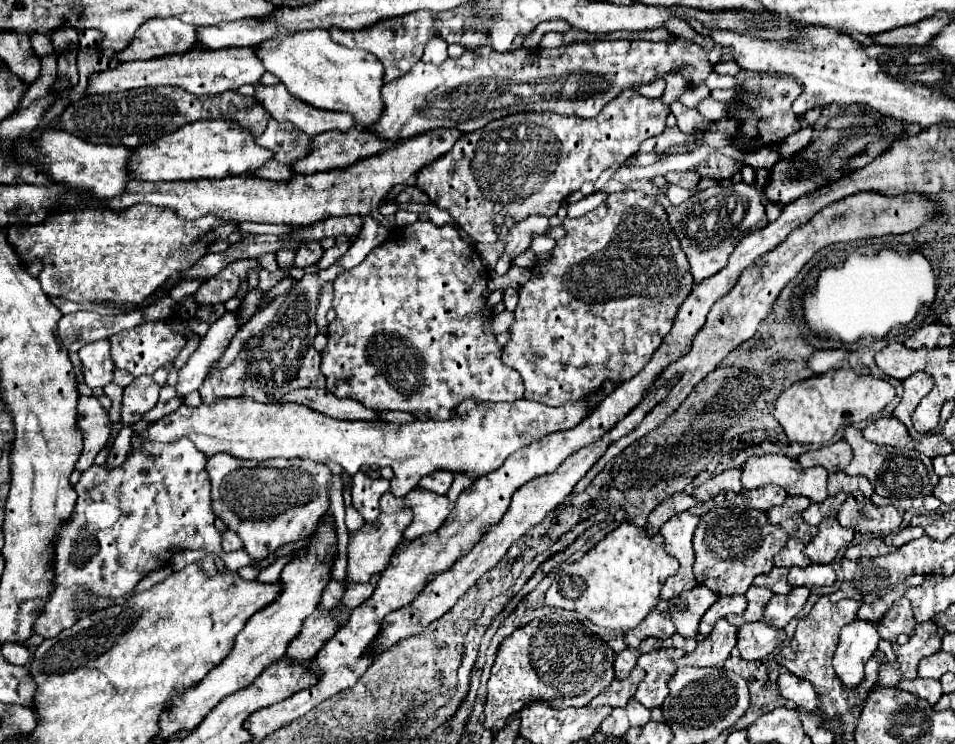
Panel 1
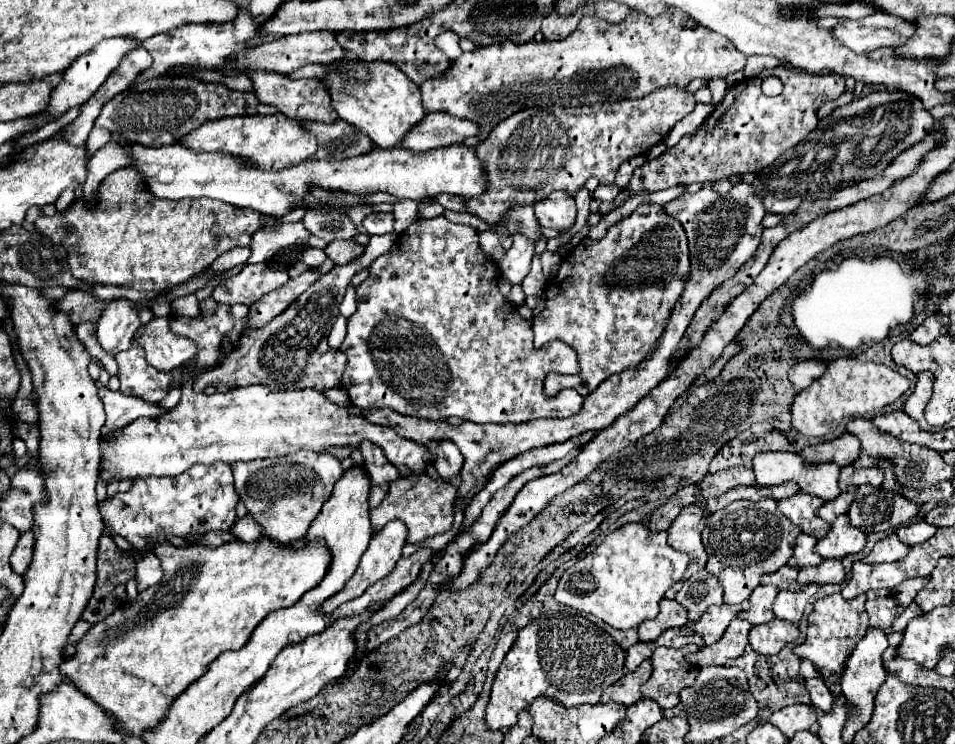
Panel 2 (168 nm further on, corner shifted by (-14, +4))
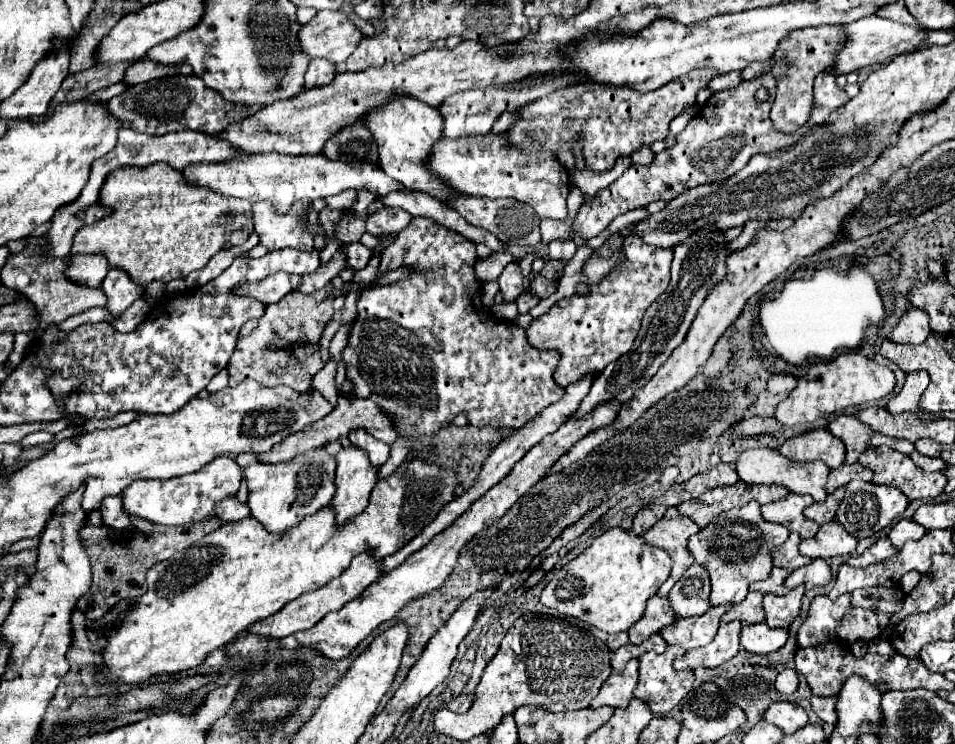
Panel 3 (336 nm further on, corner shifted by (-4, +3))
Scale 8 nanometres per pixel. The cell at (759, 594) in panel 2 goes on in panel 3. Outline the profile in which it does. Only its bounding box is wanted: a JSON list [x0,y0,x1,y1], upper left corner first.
[721,592,765,624]

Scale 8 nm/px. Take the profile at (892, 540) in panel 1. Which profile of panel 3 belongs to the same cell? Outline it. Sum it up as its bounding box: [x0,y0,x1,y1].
[889,520,925,548]

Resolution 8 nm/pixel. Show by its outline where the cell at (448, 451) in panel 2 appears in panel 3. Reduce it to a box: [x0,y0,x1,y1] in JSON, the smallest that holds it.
[343,218,565,438]

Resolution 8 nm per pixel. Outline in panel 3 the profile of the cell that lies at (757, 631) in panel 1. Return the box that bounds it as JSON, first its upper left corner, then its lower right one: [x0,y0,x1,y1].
[741,624,789,654]

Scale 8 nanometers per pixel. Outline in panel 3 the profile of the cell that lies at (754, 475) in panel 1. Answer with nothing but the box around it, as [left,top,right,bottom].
[735,448,829,502]

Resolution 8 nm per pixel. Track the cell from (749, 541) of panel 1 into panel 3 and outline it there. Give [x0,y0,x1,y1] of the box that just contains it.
[689,504,789,606]

